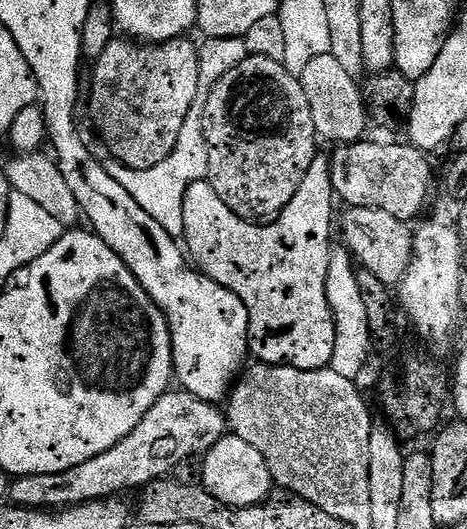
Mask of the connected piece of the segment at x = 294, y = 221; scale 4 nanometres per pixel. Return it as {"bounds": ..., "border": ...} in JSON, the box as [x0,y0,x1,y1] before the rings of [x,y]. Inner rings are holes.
{"bounds":[183,153,336,371],"border":[[[324,153],[317,154],[310,165],[302,185],[298,185],[298,193],[294,193],[294,201],[290,201],[286,209],[263,225],[234,214],[206,181],[186,189],[183,246],[199,270],[218,281],[218,285],[233,291],[242,305],[246,305],[248,345],[251,354],[257,355],[255,358],[261,363],[303,371],[322,371],[332,362],[336,326],[326,297],[326,273],[330,269],[330,253],[334,246],[332,203],[332,164]]]}

